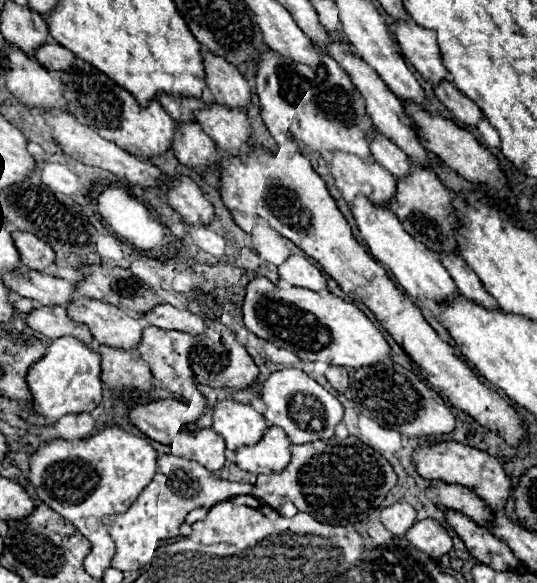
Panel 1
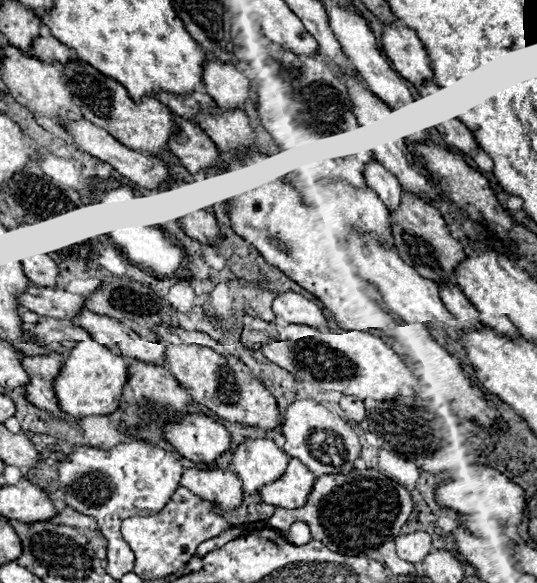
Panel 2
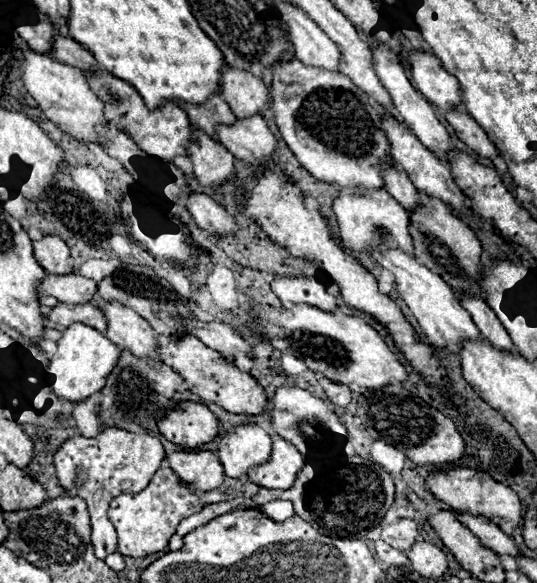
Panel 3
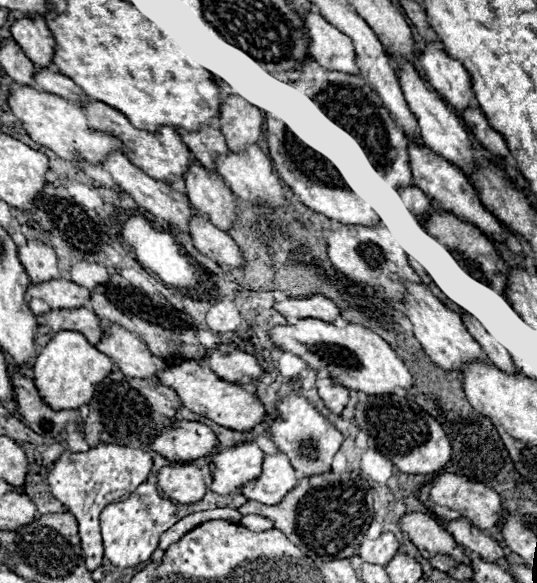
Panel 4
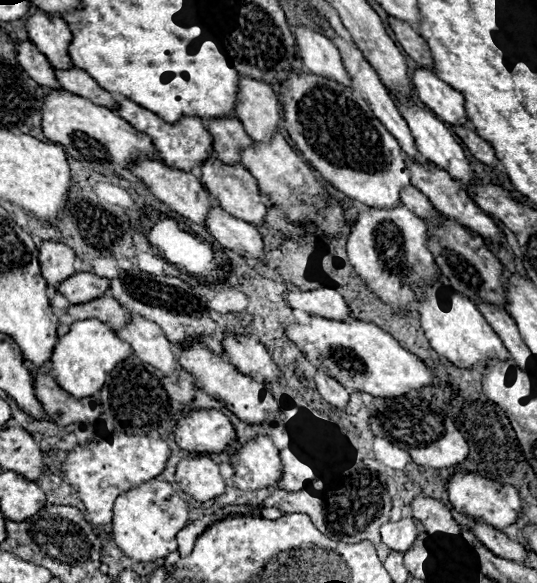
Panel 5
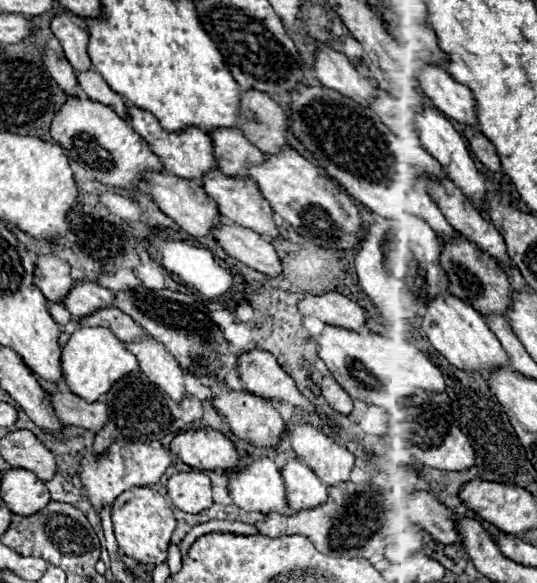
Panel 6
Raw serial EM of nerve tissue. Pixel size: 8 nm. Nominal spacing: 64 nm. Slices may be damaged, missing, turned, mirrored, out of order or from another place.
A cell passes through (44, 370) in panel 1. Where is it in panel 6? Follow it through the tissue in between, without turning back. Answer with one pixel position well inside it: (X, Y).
(96, 359)

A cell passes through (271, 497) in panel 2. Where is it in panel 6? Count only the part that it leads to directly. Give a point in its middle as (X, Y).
(303, 491)

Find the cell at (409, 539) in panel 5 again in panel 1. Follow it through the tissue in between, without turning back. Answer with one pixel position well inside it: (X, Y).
(398, 517)

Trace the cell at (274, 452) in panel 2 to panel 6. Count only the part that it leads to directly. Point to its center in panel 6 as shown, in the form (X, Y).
(256, 488)

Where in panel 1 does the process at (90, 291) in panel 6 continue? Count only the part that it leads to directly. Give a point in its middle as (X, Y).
(46, 291)

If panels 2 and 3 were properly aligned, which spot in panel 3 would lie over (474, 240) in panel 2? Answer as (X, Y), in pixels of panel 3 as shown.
(488, 236)

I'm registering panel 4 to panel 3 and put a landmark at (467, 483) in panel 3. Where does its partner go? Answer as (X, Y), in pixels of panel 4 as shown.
(447, 484)

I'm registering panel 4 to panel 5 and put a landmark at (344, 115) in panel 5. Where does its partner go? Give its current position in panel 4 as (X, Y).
(356, 112)

